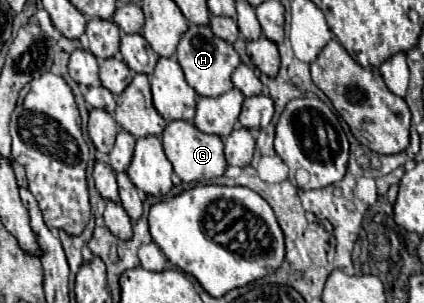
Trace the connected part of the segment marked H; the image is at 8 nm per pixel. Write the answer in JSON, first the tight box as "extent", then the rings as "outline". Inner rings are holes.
{"extent":[176,25,240,97],"outline":[[[190,25],[188,31],[182,35],[178,51],[176,51],[176,61],[180,63],[188,85],[198,93],[206,97],[218,97],[226,91],[230,91],[232,85],[232,73],[240,65],[240,57],[234,51],[232,45],[226,41],[220,41],[214,37],[212,29],[208,25]]]}

